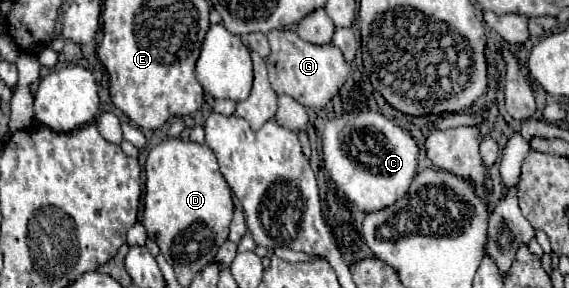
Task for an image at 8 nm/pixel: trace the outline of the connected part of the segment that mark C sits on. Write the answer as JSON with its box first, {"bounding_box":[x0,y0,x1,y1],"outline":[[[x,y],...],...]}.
{"bounding_box":[324,112,418,212],"outline":[[[378,112],[334,118],[324,128],[324,168],[346,198],[364,212],[386,208],[408,192],[416,174],[416,158],[418,146],[412,136]]]}

